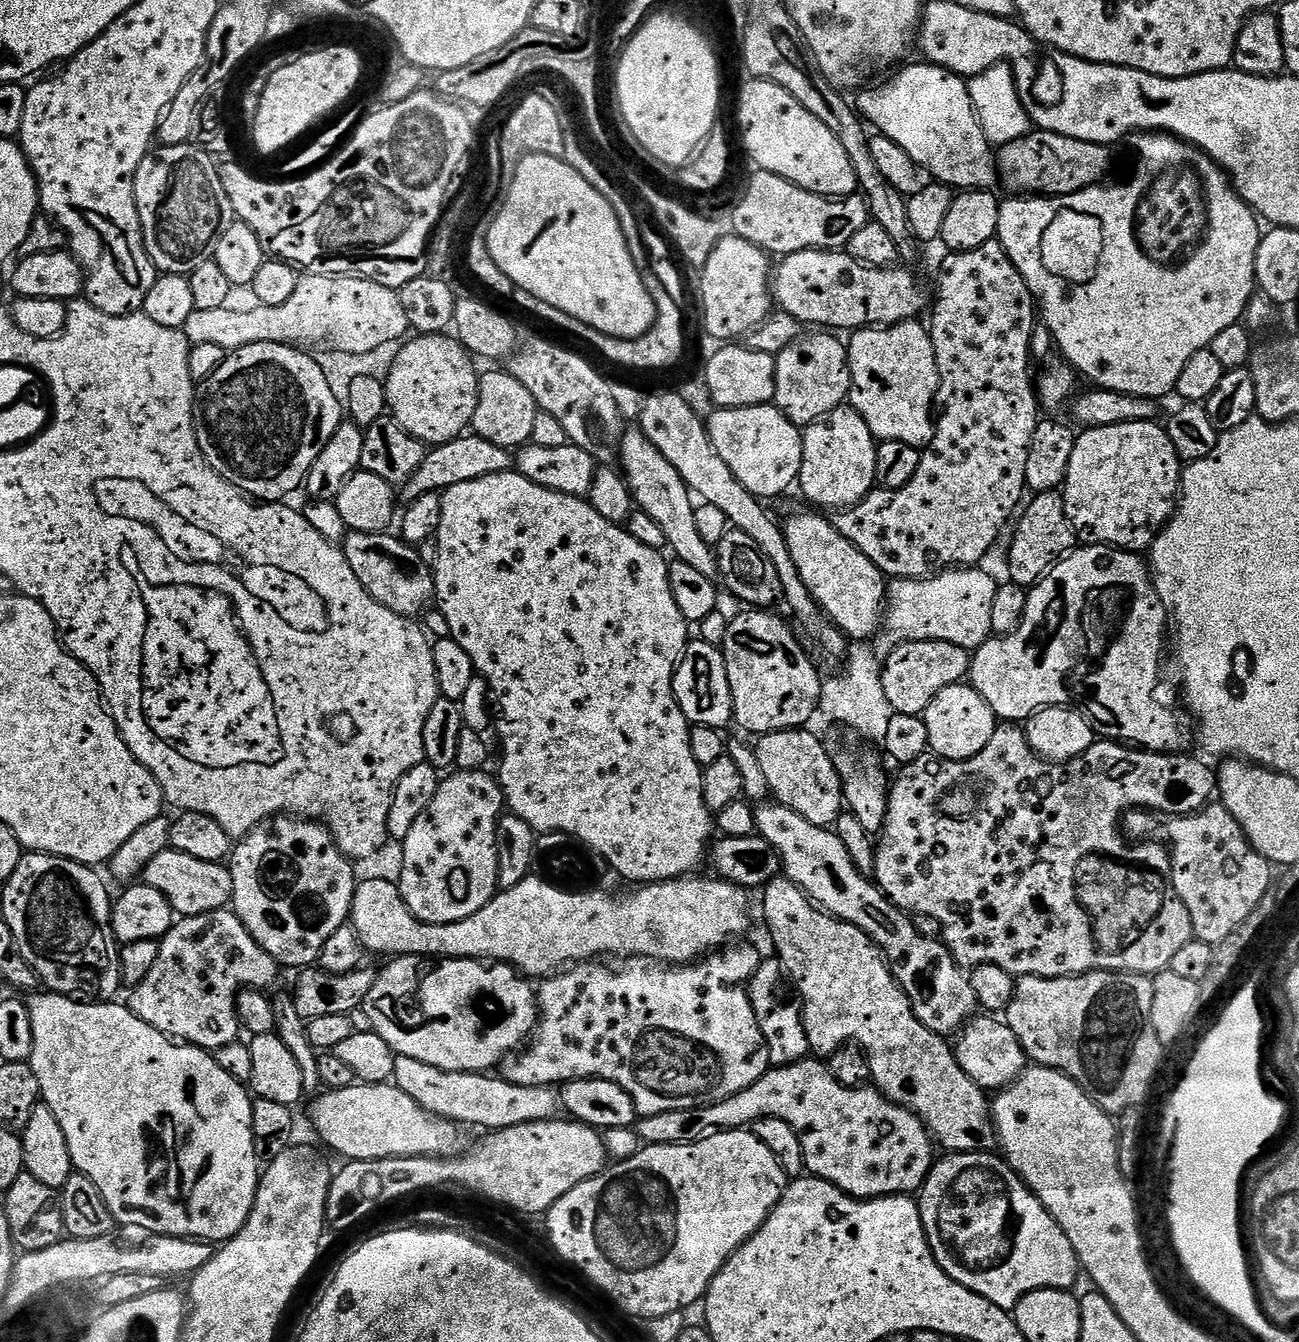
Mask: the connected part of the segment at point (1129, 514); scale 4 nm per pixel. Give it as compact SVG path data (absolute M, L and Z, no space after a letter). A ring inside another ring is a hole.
M1128 421L1125 424L1085 427L1076 437L1070 470L1064 479L1062 495L1068 520L1081 545L1105 544L1137 554L1151 549L1161 528L1172 519L1181 493L1182 461L1170 442L1168 429L1153 421Z

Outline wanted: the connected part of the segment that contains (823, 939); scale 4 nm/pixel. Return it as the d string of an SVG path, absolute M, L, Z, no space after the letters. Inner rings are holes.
M777 878L764 885L764 920L772 935L783 971L796 983L800 991L804 1029L809 1049L817 1057L827 1058L845 1042L855 1042L864 1049L870 1062L872 1080L887 1100L908 1108L927 1126L935 1143L944 1147L945 1153L992 1152L998 1144L996 1125L992 1123L992 1105L985 1089L979 1088L968 1077L966 1070L956 1061L953 1045L934 1030L922 1026L900 988L892 977L884 953L858 926L837 920L827 912L820 911L804 892L787 878Z

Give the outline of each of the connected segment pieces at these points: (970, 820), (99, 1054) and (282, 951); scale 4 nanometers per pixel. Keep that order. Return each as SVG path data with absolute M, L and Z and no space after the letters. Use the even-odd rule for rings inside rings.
M1016 722L999 725L990 738L986 750L974 754L969 760L944 760L941 756L927 754L913 764L899 769L900 777L891 785L888 793L888 813L884 819L884 831L879 833L876 849L875 883L881 892L902 912L917 917L929 916L940 927L939 939L948 947L948 952L956 963L965 970L983 964L1002 966L1013 978L1041 976L1042 978L1062 978L1081 976L1087 972L1133 972L1139 976L1153 977L1168 969L1174 954L1194 939L1190 914L1178 898L1172 881L1172 857L1169 849L1160 844L1127 844L1120 837L1122 817L1129 810L1151 810L1165 812L1165 817L1191 816L1200 811L1213 799L1218 788L1218 780L1200 760L1188 756L1192 754L1169 754L1150 752L1125 746L1107 738L1090 746L1081 756L1072 760L1053 762L1044 760L1030 746L1024 737L1023 727Z
M40 990L32 995L36 994L37 996L27 997L26 1003L30 1014L30 1026L34 1030L30 1063L34 1074L38 1074L41 1101L47 1104L50 1110L54 1110L54 1118L58 1118L58 1126L62 1126L62 1134L66 1134L66 1146L70 1146L73 1169L79 1175L90 1178L94 1186L98 1186L98 1194L102 1194L113 1221L117 1225L143 1226L145 1230L154 1230L158 1234L186 1236L193 1240L209 1242L227 1242L233 1236L237 1236L250 1218L250 1210L254 1206L254 1198L262 1175L262 1164L256 1159L254 1150L253 1097L249 1089L241 1081L226 1074L226 1070L218 1066L211 1051L187 1042L177 1042L172 1037L154 1030L154 1026L142 1022L142 1018L135 1016L131 1008L123 1003L83 1004L80 1001L83 999L73 998L68 994Z
M295 814L271 816L252 829L233 847L230 853L232 869L231 911L246 926L246 930L285 969L303 970L315 965L320 958L326 938L334 934L349 919L352 898L356 893L358 876L352 873L353 861L341 852L327 824Z

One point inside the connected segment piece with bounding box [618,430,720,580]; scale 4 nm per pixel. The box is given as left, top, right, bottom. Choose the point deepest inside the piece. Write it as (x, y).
(657, 489)

